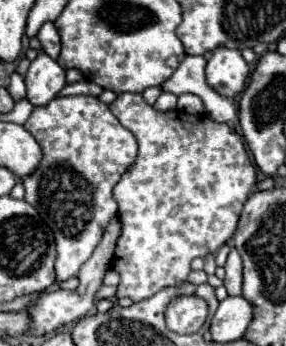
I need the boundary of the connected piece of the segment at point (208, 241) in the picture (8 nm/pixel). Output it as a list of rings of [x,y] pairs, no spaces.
[[[121,93],[109,107],[139,143],[135,165],[121,177],[113,191],[123,221],[123,231],[113,257],[113,269],[121,277],[117,299],[129,297],[137,303],[149,299],[163,287],[187,281],[195,257],[217,253],[221,245],[235,235],[243,203],[257,183],[257,169],[245,151],[243,139],[227,123],[217,123],[209,115],[189,115],[177,109],[161,113],[147,105],[139,93]]]

